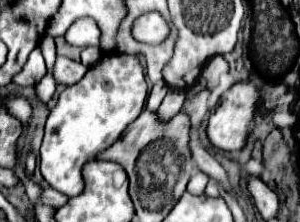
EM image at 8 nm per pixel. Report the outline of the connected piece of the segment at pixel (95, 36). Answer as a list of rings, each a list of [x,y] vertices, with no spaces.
[[[79,19],[71,25],[65,39],[67,39],[67,43],[77,45],[77,47],[89,47],[89,45],[99,47],[101,45],[101,29],[91,19]]]

